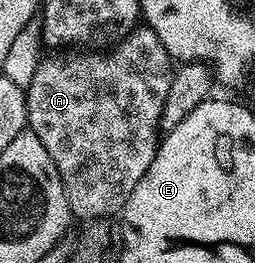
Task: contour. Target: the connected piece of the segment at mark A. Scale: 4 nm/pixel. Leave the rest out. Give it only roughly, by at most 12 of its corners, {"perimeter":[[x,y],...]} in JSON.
{"perimeter":[[136,26],[26,89],[80,222],[123,213],[174,61]]}

